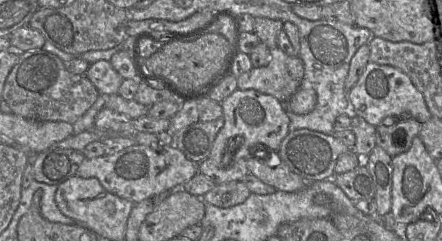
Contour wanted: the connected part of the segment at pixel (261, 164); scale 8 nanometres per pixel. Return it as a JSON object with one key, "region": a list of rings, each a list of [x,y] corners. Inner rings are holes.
{"region":[[[256,146],[256,149],[269,152],[269,154],[266,154],[265,159],[260,156],[251,156],[246,159],[249,174],[257,177],[265,184],[273,186],[277,191],[299,192],[308,186],[307,181],[292,172],[281,161],[277,151],[269,150],[265,146]]]}

